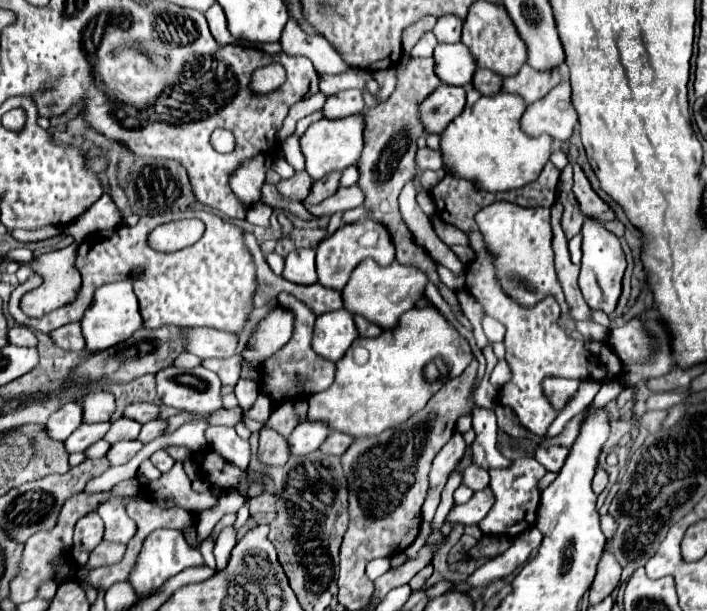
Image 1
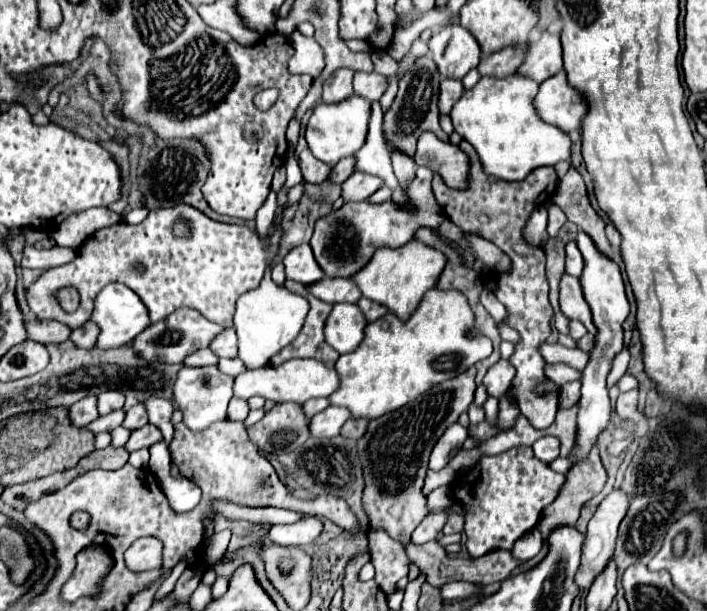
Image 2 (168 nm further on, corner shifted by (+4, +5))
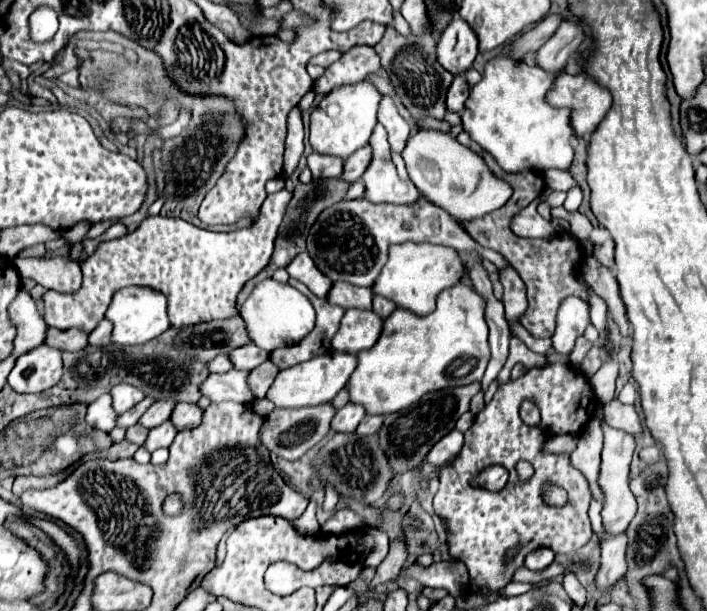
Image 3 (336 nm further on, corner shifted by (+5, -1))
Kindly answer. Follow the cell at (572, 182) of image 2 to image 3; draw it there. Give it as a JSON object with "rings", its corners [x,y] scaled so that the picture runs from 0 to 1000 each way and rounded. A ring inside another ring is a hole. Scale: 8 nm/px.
{"rings":[[[830,422],[825,429],[825,458],[833,465],[833,471],[859,494],[861,504],[861,524],[873,530],[881,556],[893,553],[893,534],[887,527],[884,501],[876,484],[876,465],[870,458],[870,448],[864,448],[861,439],[850,435],[842,422]]]}

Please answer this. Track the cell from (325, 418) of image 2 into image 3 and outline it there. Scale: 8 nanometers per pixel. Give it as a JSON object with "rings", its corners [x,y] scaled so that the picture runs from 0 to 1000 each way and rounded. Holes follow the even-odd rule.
{"rings":[[[491,661],[482,671],[477,671],[471,691],[468,691],[468,704],[474,707],[502,707],[505,694],[516,684],[516,668],[511,668],[508,661]]]}

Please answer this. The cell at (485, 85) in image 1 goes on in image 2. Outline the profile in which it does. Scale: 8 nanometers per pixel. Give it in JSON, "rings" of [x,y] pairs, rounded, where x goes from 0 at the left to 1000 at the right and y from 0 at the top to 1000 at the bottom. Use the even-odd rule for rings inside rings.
{"rings":[[[744,75],[716,79],[716,82],[707,82],[707,85],[699,85],[699,88],[687,92],[687,95],[682,95],[679,105],[676,105],[679,124],[716,128],[716,124],[727,121],[727,115],[738,105],[741,82],[744,82]]]}

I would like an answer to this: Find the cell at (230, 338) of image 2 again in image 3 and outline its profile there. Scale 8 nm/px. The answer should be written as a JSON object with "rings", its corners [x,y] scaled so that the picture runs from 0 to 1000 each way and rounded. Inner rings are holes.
{"rings":[[[349,563],[349,566],[341,566],[341,570],[330,573],[330,576],[324,576],[324,586],[327,586],[327,592],[330,592],[330,599],[335,606],[349,606],[352,609],[352,606],[364,602],[366,596],[378,592],[380,579],[369,576],[369,570],[364,570],[361,563]],[[344,599],[349,599],[349,602],[344,602]]]}

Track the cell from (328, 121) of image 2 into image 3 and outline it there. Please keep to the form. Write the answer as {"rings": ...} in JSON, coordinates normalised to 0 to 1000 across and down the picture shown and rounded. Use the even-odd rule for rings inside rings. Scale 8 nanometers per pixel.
{"rings":[[[511,131],[505,137],[485,137],[482,144],[471,144],[465,157],[457,157],[451,173],[440,183],[440,239],[446,249],[494,259],[502,245],[522,236],[525,216],[533,203],[533,177],[539,167],[539,154],[522,131]]]}

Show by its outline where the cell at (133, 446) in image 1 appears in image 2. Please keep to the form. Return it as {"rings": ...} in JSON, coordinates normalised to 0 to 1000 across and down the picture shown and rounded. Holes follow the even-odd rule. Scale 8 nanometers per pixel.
{"rings":[[[207,694],[207,697],[201,697],[201,700],[195,700],[195,704],[190,704],[184,710],[184,717],[175,727],[175,733],[181,740],[190,740],[190,736],[198,736],[198,733],[212,733],[215,727],[221,727],[226,720],[229,720],[226,704],[218,694]]]}

